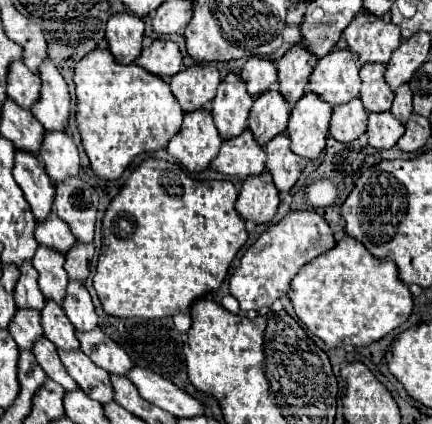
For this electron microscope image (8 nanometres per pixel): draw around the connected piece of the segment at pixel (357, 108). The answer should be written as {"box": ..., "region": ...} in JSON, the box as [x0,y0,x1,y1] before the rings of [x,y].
{"box":[330,97,368,143],"region":[[[356,97],[344,105],[334,107],[330,121],[330,135],[342,143],[358,139],[366,131],[368,113],[362,107],[362,101]]]}

